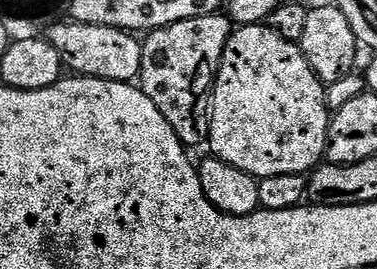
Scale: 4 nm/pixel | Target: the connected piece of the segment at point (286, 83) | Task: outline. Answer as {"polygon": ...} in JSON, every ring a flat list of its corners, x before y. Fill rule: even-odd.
{"polygon":[[265,24,238,27,223,50,217,81,213,84,207,148,216,159,258,178,312,173,322,163,329,141,331,113,325,101,325,90,326,85,311,70,300,44,279,38,279,34]]}

